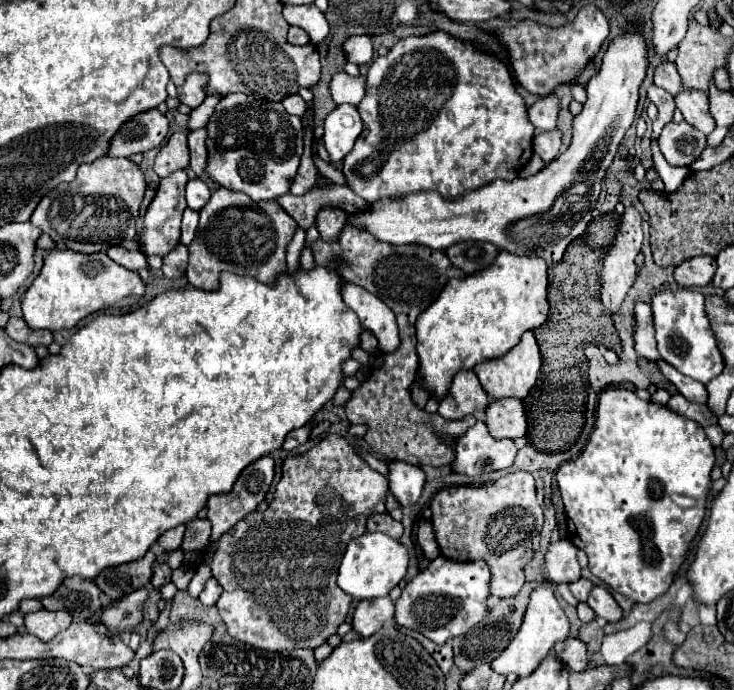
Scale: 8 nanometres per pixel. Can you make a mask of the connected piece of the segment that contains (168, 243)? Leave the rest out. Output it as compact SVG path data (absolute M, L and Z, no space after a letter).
M184 170L172 172L170 176L160 180L160 188L156 198L144 216L144 246L142 252L146 256L160 254L166 256L172 246L180 240L180 222L182 212L186 210L184 186L188 176Z

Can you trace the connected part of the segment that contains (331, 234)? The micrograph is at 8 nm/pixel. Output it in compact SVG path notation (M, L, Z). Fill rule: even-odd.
M328 206L328 210L320 210L320 214L316 216L316 224L318 224L318 232L320 232L320 238L324 242L336 242L342 228L344 228L344 222L346 222L346 212L342 212L342 208L336 208L336 206Z

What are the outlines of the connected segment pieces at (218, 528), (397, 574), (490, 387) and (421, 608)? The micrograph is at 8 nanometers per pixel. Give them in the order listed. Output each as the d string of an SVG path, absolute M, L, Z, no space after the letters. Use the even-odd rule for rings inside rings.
M262 456L262 458L254 460L252 464L248 464L248 466L242 470L242 474L238 476L232 492L228 492L228 494L212 494L212 496L208 498L208 504L206 504L208 516L206 516L206 518L208 518L210 524L212 524L212 534L210 534L210 542L208 542L208 544L214 546L224 532L228 532L228 530L230 530L238 520L242 520L248 512L256 510L256 506L264 500L264 496L266 496L266 492L268 492L268 488L270 488L272 478L274 478L274 458L272 458L272 456Z
M366 532L360 538L348 542L338 568L336 584L354 600L388 596L388 592L406 576L406 568L408 568L408 552L398 540L392 540L390 536L384 536L380 532Z
M528 330L528 332L524 332L524 334L520 336L520 342L518 342L510 352L506 352L506 354L500 356L500 358L484 360L484 362L476 364L474 372L478 374L482 388L486 390L486 394L488 394L492 400L498 400L498 398L504 398L504 396L526 398L528 392L532 390L532 386L536 384L540 364L542 364L542 358L540 358L540 350L538 350L536 338L534 338L534 334Z
M438 556L402 590L400 598L396 600L396 624L416 630L436 644L444 644L454 636L462 636L474 624L478 624L478 620L484 620L484 614L488 614L488 580L488 564L482 560L454 562Z

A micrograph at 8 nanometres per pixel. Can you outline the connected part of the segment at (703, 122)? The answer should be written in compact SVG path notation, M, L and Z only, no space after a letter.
M684 88L676 94L676 108L682 112L684 120L696 126L700 132L710 134L714 130L714 118L708 110L708 96L694 88Z

